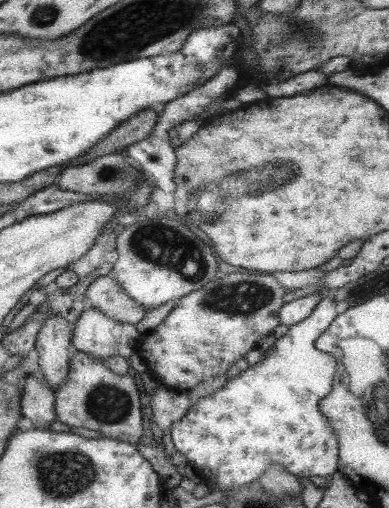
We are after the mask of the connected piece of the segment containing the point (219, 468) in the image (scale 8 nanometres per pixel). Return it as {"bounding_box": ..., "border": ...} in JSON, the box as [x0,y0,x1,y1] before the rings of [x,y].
{"bounding_box":[171,295,344,491],"border":[[[321,295],[311,314],[301,322],[289,326],[286,335],[279,337],[270,351],[262,351],[259,362],[227,381],[211,395],[199,398],[187,408],[179,421],[171,424],[173,446],[193,465],[194,472],[210,490],[221,491],[227,487],[249,485],[269,465],[283,465],[283,469],[296,478],[307,477],[316,481],[337,473],[337,436],[318,408],[319,401],[331,390],[335,360],[318,351],[314,347],[314,341],[344,308],[331,297]]]}

